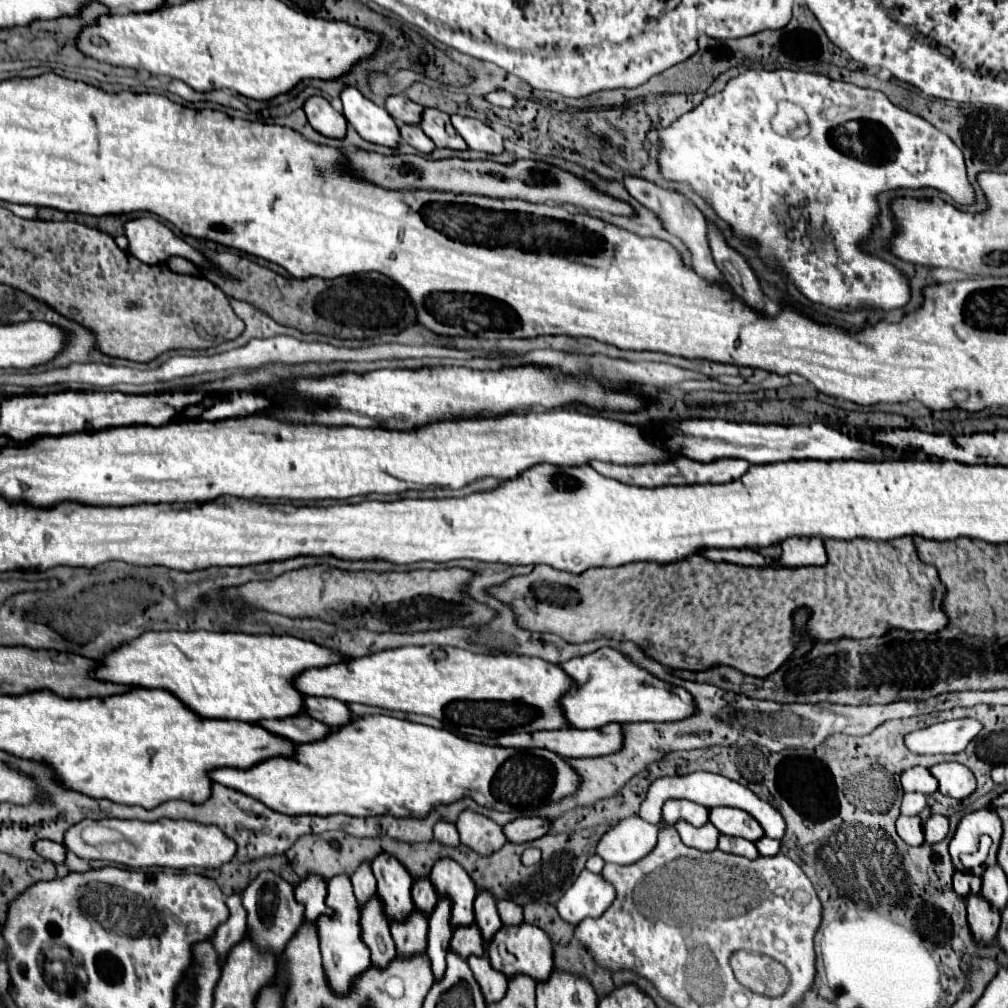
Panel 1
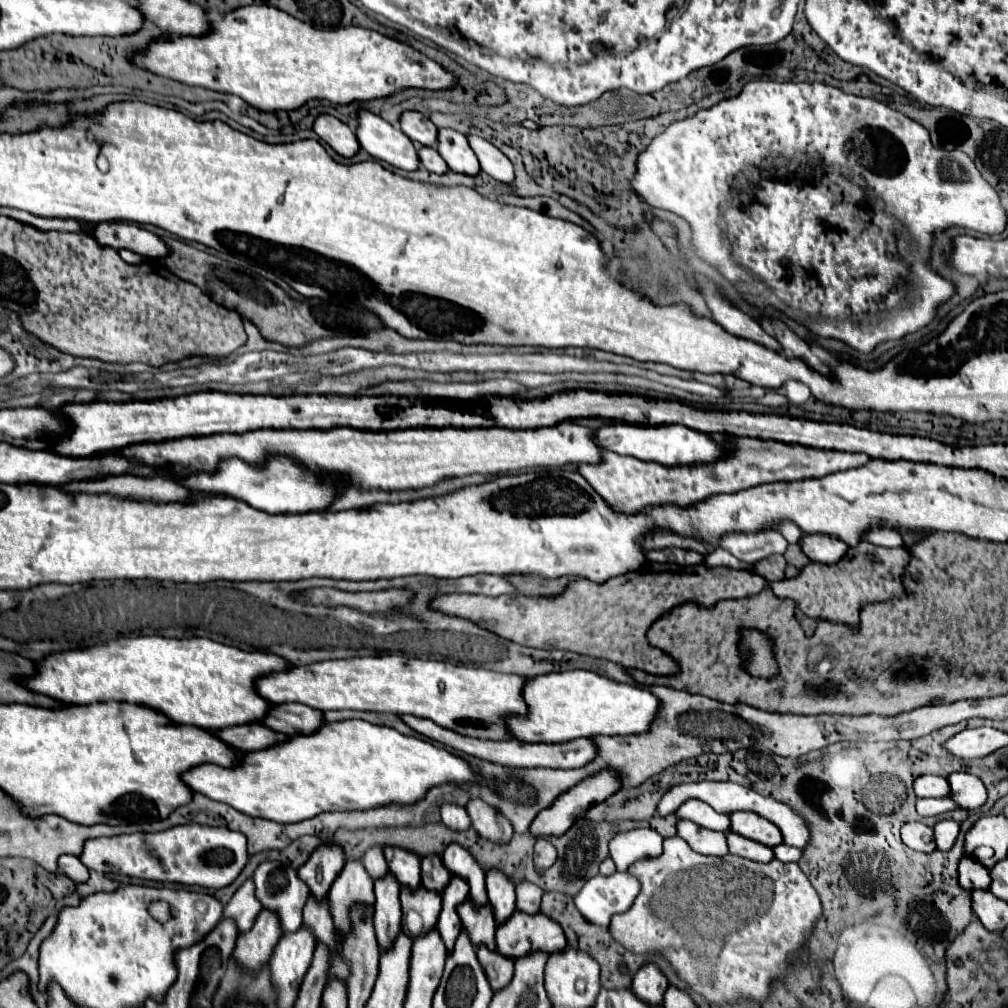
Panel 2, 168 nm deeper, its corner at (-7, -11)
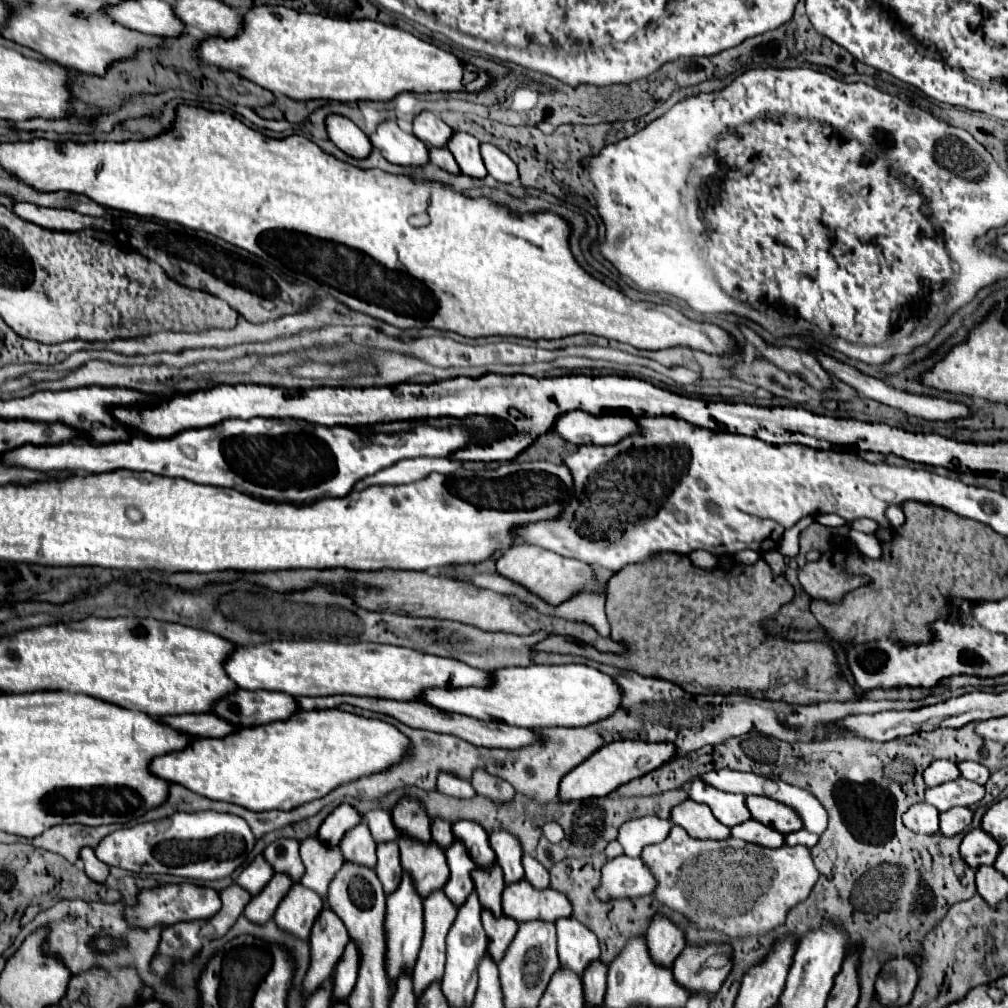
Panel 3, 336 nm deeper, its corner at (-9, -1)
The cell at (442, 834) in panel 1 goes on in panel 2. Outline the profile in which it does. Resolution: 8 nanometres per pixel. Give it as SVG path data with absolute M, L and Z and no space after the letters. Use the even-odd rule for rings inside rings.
M443 804L441 822L455 832L465 832L471 826L471 820L469 820L465 808L455 806L455 804Z

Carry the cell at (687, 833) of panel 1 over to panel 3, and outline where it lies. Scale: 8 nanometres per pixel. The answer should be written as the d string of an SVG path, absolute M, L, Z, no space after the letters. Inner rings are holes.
M685 800L673 808L671 820L697 840L725 840L731 836L731 830L711 814L709 806L695 800Z

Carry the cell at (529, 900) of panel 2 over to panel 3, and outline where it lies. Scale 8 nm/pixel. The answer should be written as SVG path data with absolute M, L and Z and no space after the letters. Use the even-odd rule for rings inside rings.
M523 856L523 868L525 868L525 878L535 888L547 888L549 886L549 872L537 858Z

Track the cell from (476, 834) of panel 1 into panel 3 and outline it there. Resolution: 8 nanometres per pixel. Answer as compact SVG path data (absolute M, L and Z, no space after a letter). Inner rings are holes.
M477 768L477 772L473 772L471 784L473 784L477 794L483 794L483 796L495 800L495 802L507 802L515 794L515 790L509 782L501 780L499 776L493 776L493 774L485 772L483 768Z

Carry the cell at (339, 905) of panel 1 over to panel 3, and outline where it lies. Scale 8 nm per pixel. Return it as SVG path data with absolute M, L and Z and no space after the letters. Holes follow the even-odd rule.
M365 822L357 824L355 828L351 828L343 840L341 840L341 850L345 860L353 860L357 864L363 866L375 866L377 864L377 856L375 856L375 840L369 832L369 826Z

